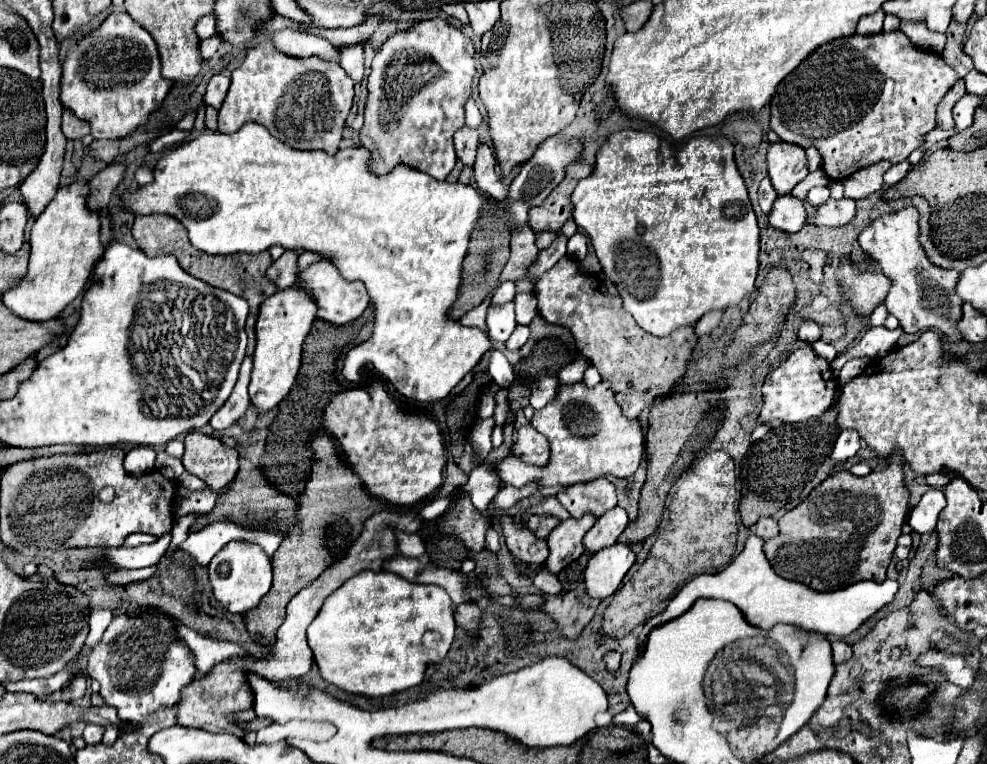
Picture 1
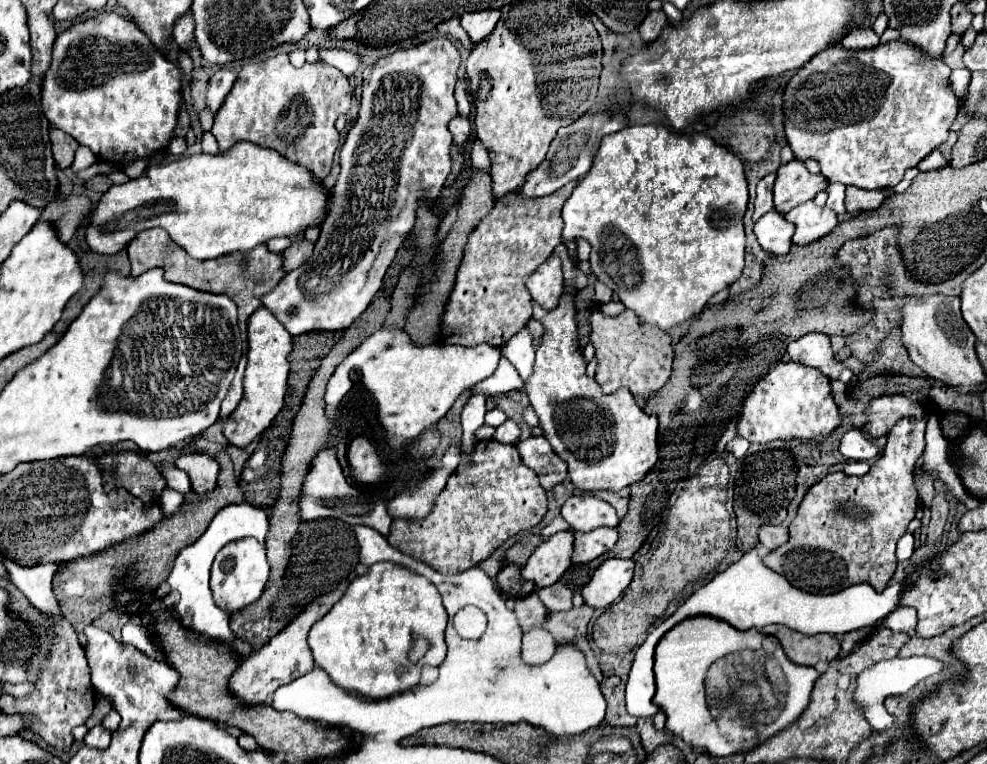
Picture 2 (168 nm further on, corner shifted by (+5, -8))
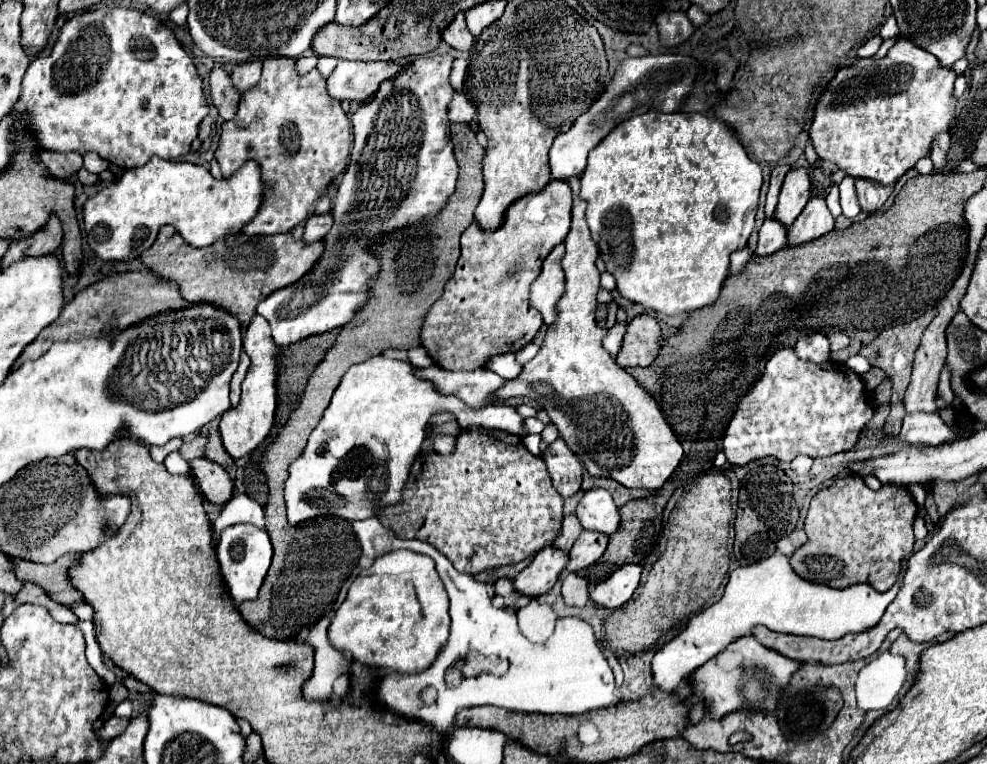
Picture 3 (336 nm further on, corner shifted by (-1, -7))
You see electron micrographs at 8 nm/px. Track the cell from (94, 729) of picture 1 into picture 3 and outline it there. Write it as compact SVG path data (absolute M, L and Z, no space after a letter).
M109 717L107 721L105 721L105 725L99 729L99 737L105 741L105 743L109 743L111 739L115 739L117 735L121 735L125 729L127 729L127 725L129 725L129 721L127 719L119 719L119 717Z

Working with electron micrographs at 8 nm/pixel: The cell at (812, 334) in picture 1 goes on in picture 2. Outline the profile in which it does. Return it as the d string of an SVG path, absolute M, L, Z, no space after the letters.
M805 334L803 338L791 342L787 346L787 352L793 362L803 362L807 366L813 366L833 380L841 380L843 384L849 384L851 380L855 380L855 374L851 370L835 362L829 336L825 334Z

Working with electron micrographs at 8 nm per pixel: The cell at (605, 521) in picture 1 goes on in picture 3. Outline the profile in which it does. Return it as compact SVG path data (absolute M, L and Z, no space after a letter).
M583 531L579 539L575 541L571 553L569 553L569 563L567 571L579 571L583 567L589 567L595 563L607 549L609 537L597 531Z

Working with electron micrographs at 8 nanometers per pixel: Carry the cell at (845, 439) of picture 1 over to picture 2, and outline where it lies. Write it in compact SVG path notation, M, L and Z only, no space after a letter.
M849 430L841 438L839 452L847 460L869 460L875 458L881 450L871 440L867 440L867 436L861 430Z

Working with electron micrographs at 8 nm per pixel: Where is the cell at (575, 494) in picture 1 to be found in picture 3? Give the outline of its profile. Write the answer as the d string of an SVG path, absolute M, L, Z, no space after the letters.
M591 489L577 505L577 519L583 529L611 535L619 527L619 509L607 489Z

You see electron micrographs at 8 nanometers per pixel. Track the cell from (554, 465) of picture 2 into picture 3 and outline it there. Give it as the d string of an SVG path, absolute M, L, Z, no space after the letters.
M561 438L547 447L543 461L551 473L555 489L563 497L571 497L581 489L583 464Z

